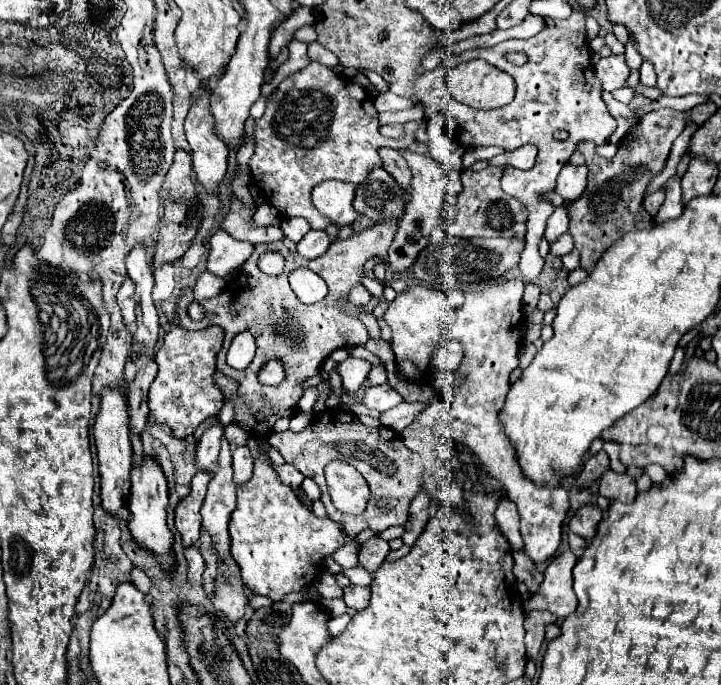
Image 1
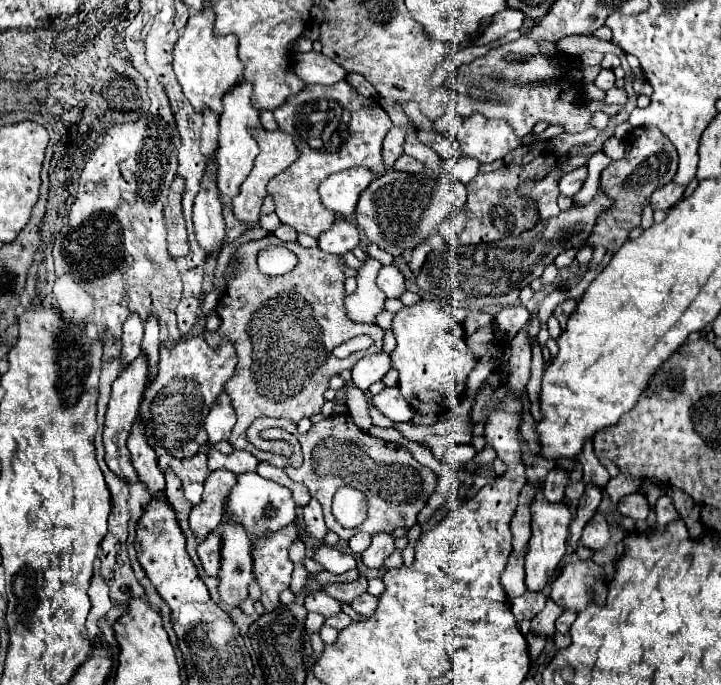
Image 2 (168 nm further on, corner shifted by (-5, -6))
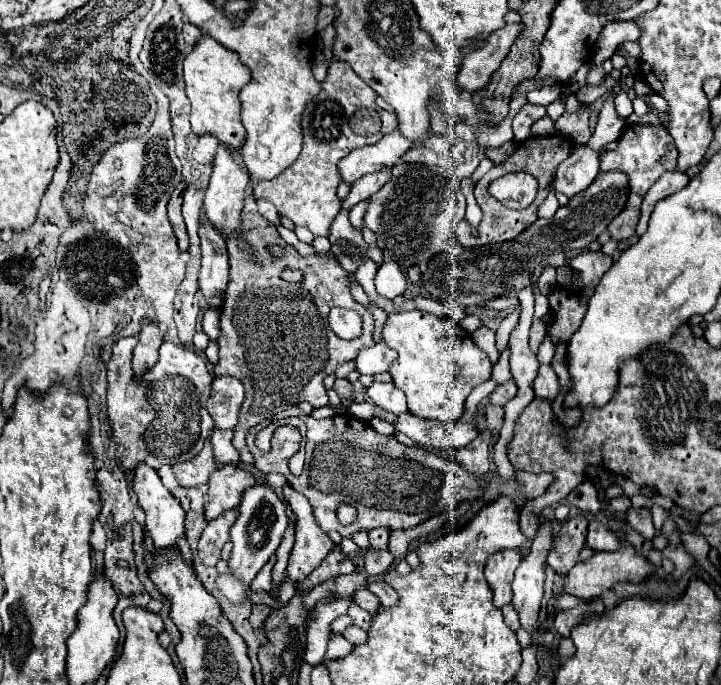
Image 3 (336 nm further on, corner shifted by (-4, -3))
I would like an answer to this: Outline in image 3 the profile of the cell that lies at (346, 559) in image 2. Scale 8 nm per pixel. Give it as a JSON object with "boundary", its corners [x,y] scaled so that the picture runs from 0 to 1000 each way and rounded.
{"boundary":[[[402,708],[391,714],[405,749],[411,752],[411,790],[402,804],[397,839],[402,848],[422,848],[460,804],[460,787],[438,766],[433,740],[419,720],[411,720]]]}

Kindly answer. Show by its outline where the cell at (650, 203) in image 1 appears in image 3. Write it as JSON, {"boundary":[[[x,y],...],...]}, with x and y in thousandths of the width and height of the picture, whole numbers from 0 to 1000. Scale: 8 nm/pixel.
{"boundary":[[[929,250],[929,253],[921,253],[904,273],[902,279],[896,282],[893,288],[893,296],[890,296],[890,314],[888,314],[888,326],[882,331],[882,343],[890,343],[896,337],[896,328],[899,328],[899,320],[902,320],[902,311],[907,305],[907,299],[915,293],[915,291],[924,291],[929,288],[932,282],[949,276],[949,270],[954,270],[957,258],[946,250]]]}

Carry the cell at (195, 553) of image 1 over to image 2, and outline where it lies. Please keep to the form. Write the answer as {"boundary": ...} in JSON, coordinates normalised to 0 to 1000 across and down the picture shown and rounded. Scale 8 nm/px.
{"boundary":[[[295,774],[276,797],[273,809],[279,815],[282,832],[287,841],[301,841],[304,838],[304,797],[307,797],[307,780],[304,774]]]}

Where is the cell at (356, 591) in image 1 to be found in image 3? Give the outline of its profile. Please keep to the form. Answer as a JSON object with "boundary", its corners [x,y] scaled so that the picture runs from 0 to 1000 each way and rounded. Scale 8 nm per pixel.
{"boundary":[[[499,860],[499,863],[494,866],[491,877],[494,877],[502,889],[508,889],[510,895],[516,895],[516,898],[527,889],[527,877],[524,877],[524,872],[521,872],[519,866],[513,866],[510,860]]]}

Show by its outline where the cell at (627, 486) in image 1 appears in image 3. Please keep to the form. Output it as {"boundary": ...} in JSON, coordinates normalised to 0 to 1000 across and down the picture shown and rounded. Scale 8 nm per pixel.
{"boundary":[[[871,743],[871,764],[877,766],[877,772],[882,772],[888,781],[893,781],[896,787],[904,787],[910,772],[904,764],[904,752],[899,743]]]}

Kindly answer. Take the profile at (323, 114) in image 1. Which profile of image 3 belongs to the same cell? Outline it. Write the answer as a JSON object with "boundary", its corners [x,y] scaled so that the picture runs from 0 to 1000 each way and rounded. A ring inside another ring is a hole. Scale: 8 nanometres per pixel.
{"boundary":[[[460,89],[455,98],[455,112],[447,121],[447,136],[441,139],[438,147],[433,147],[422,168],[419,168],[419,185],[422,185],[422,215],[416,229],[388,255],[383,255],[374,264],[358,264],[350,279],[355,291],[372,291],[374,296],[380,296],[386,302],[386,308],[405,320],[411,328],[422,328],[427,331],[438,346],[455,346],[458,340],[458,328],[463,323],[463,317],[472,308],[472,291],[466,288],[466,276],[472,270],[472,253],[469,253],[469,235],[474,229],[480,229],[485,220],[497,218],[497,215],[508,215],[521,209],[527,200],[533,200],[535,194],[541,194],[549,185],[549,171],[533,159],[527,159],[521,153],[521,133],[516,127],[510,127],[480,89]],[[491,165],[505,165],[505,197],[497,197],[488,185],[488,174]]]}

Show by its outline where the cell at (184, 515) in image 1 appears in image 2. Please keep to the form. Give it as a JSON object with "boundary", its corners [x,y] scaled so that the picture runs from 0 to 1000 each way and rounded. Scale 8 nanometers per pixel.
{"boundary":[[[295,686],[284,701],[284,718],[262,753],[262,768],[270,785],[279,791],[309,759],[309,736],[326,709],[326,692],[318,686]]]}

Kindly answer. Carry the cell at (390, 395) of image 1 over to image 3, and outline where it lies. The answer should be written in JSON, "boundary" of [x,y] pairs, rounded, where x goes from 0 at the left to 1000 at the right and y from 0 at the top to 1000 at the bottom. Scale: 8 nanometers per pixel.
{"boundary":[[[516,559],[508,574],[524,594],[530,594],[533,600],[538,600],[544,606],[555,606],[555,603],[566,600],[563,577],[546,559]]]}

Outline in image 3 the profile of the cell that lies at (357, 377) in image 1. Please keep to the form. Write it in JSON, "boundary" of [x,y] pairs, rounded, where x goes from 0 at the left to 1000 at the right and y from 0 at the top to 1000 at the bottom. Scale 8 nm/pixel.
{"boundary":[[[533,498],[519,501],[510,509],[502,509],[494,521],[494,542],[502,547],[533,545],[541,539],[544,527],[549,524],[549,512],[541,509]]]}

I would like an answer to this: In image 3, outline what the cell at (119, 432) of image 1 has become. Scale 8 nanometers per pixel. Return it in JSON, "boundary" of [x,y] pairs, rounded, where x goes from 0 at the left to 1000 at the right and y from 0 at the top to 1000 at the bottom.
{"boundary":[[[200,466],[191,486],[191,501],[186,507],[186,524],[183,524],[183,539],[189,547],[202,545],[208,536],[216,533],[222,504],[225,504],[222,477],[214,469]]]}

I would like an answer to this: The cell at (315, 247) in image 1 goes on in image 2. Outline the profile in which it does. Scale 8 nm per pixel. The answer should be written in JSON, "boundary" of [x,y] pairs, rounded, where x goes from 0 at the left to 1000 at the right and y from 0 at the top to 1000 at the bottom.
{"boundary":[[[467,321],[462,333],[456,333],[442,345],[442,362],[456,371],[473,374],[481,365],[490,365],[495,356],[498,356],[498,339],[481,321]]]}

